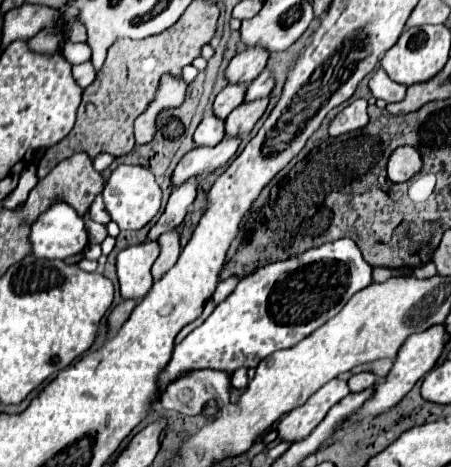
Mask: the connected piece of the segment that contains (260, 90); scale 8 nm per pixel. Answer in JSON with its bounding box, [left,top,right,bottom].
[246,70,276,102]

